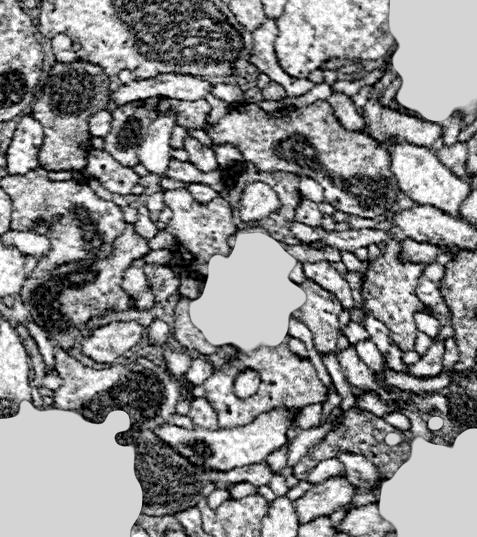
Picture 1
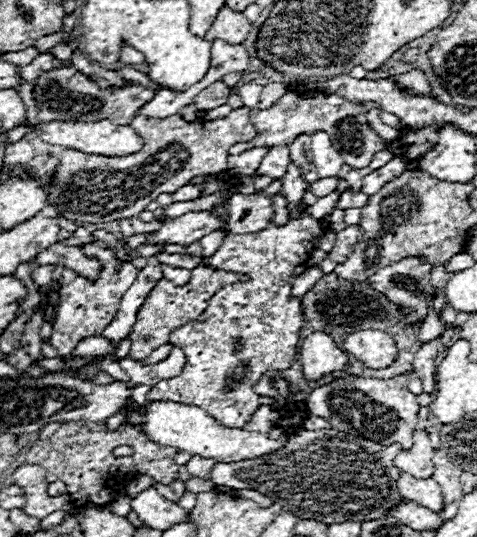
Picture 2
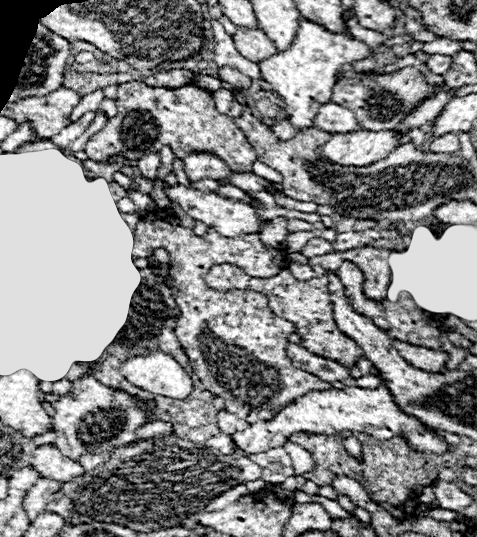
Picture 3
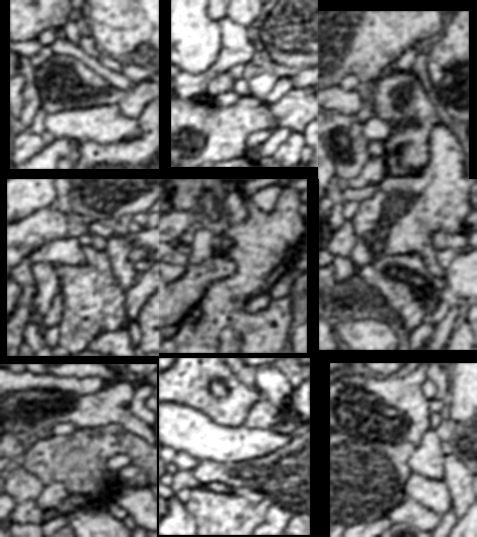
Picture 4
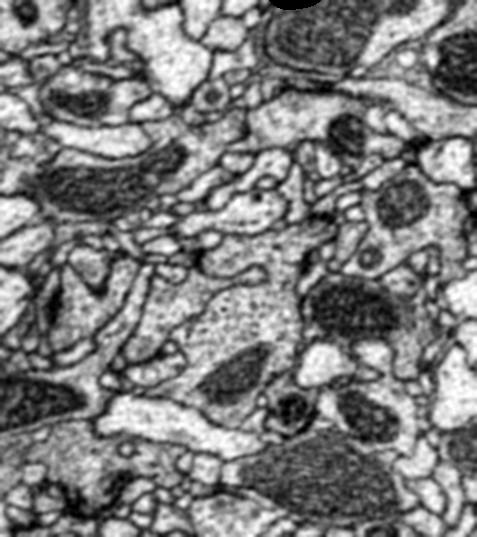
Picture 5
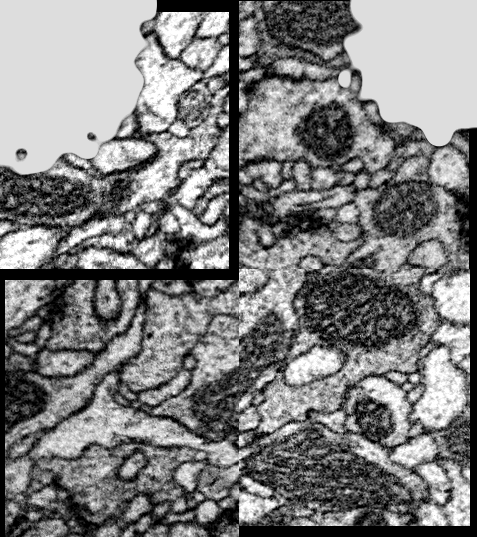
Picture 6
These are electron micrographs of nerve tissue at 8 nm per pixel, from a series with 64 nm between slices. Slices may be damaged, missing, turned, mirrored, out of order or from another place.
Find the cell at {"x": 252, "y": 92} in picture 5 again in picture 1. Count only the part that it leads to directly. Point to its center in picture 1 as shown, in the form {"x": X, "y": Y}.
{"x": 232, "y": 95}

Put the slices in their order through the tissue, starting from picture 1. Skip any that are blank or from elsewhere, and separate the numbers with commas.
1, 4, 2, 5, 3, 6

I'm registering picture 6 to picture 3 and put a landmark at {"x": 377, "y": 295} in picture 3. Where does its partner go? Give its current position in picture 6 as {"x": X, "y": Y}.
{"x": 104, "y": 306}

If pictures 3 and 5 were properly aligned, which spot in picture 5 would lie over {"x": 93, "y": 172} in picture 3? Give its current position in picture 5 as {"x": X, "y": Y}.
{"x": 390, "y": 177}

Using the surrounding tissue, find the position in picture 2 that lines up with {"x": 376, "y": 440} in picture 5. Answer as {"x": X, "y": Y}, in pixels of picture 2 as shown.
{"x": 376, "y": 440}

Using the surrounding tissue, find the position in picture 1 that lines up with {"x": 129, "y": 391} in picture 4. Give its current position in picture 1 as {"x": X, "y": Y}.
{"x": 341, "y": 381}

